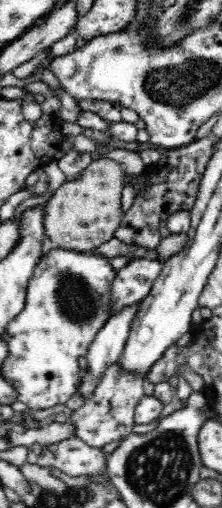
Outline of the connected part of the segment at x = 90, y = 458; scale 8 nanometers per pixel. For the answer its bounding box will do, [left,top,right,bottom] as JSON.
[37,439,108,477]

